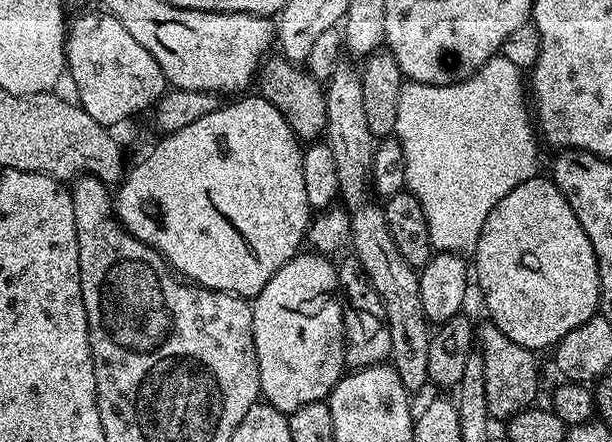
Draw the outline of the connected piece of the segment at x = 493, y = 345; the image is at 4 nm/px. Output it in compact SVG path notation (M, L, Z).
M484 321L477 327L477 351L483 356L485 365L485 397L487 412L496 420L506 421L518 411L526 411L532 406L539 391L539 371L535 368L536 356L521 345L509 341L494 323Z

